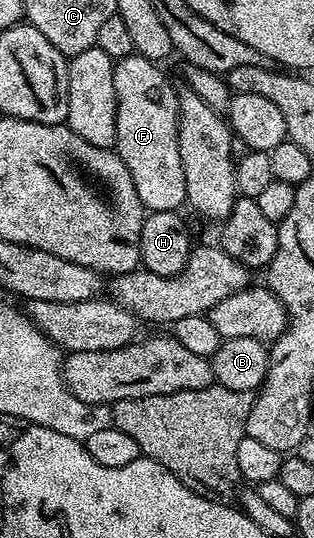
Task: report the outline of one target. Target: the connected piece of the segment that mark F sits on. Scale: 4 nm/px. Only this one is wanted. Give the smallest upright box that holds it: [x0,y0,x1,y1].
[114,54,187,212]

